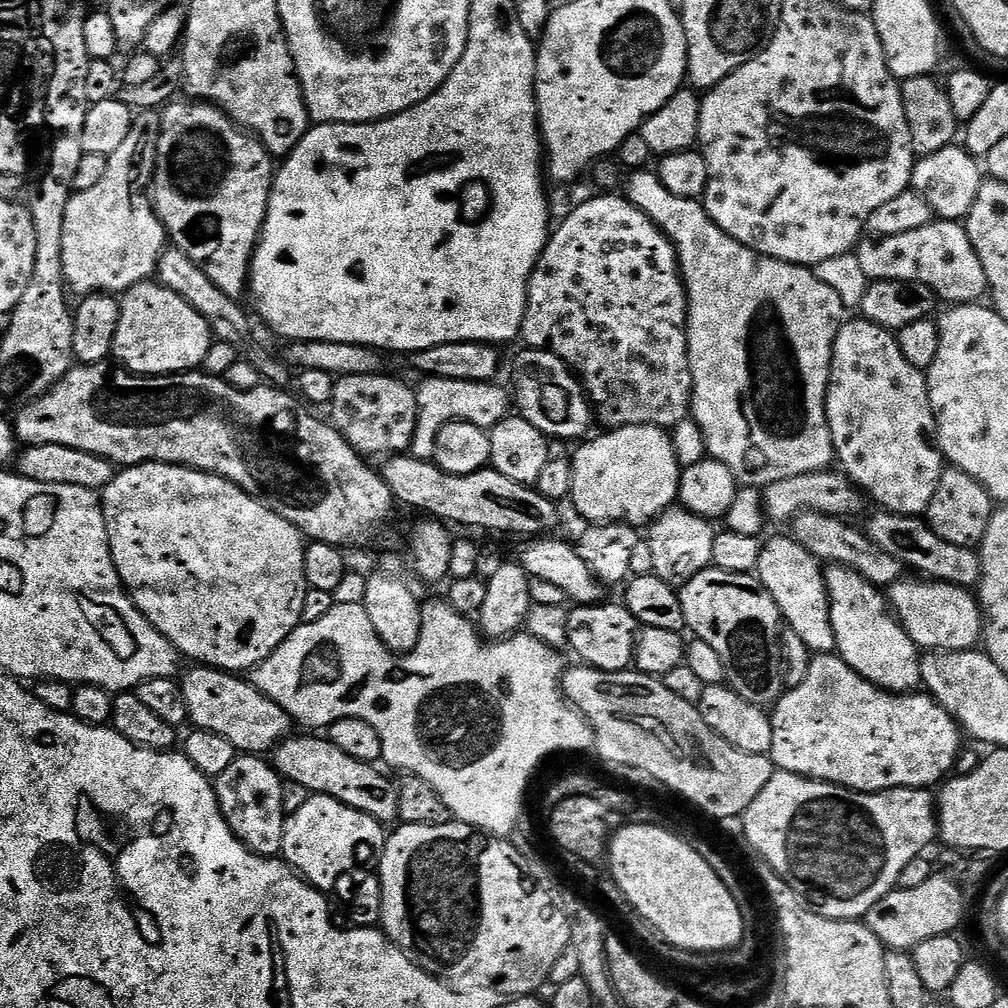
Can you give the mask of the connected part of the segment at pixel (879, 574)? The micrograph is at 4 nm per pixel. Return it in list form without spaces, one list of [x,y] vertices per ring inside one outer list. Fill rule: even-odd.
[[[802,512],[791,521],[790,535],[798,542],[798,546],[810,550],[815,560],[825,565],[841,564],[852,568],[858,574],[862,574],[866,582],[876,585],[881,590],[887,589],[895,580],[905,575],[905,566],[902,562],[898,562],[898,558],[893,558],[890,554],[886,554],[886,550],[874,546],[874,542],[870,542],[870,538],[864,535],[859,527],[851,528],[848,524],[851,523],[839,516],[823,516],[820,512]]]

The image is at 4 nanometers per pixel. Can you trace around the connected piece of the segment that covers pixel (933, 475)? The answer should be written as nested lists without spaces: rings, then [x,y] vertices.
[[[863,318],[855,319],[845,319],[840,325],[828,379],[826,418],[836,460],[844,475],[883,511],[898,516],[923,517],[946,467],[944,453],[940,451],[936,438],[936,419],[930,406],[928,377],[921,369],[906,362],[902,350],[898,350],[895,335],[889,329]]]

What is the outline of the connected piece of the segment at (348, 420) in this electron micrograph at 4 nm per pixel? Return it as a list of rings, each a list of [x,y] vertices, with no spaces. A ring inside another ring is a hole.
[[[388,375],[341,376],[334,386],[331,419],[348,445],[364,458],[394,457],[407,453],[412,446],[416,429],[416,393]]]

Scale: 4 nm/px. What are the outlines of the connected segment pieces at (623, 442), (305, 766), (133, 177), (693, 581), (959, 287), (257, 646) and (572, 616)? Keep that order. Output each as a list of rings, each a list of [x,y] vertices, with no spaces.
[[[627,424],[625,428],[613,428],[601,433],[601,436],[593,435],[585,439],[579,445],[581,448],[570,456],[574,470],[570,504],[576,507],[578,515],[585,516],[592,524],[641,526],[655,520],[661,512],[677,503],[682,469],[674,454],[671,435],[665,429],[653,424]]]
[[[304,735],[308,736],[289,736],[287,740],[276,745],[271,753],[271,763],[284,780],[299,782],[306,786],[310,794],[329,796],[362,814],[370,814],[385,826],[391,825],[391,820],[400,820],[397,785],[394,780],[392,784],[390,777],[383,776],[376,764],[363,764],[358,762],[358,758],[350,758],[350,754],[338,750],[338,746],[331,744],[327,738],[320,737],[319,740],[316,737],[319,735]]]
[[[156,110],[141,111],[133,119],[126,142],[122,142],[122,146],[118,146],[118,150],[108,157],[105,176],[90,190],[73,192],[68,200],[62,226],[62,266],[65,285],[73,293],[76,291],[77,297],[123,294],[134,285],[151,281],[157,275],[156,266],[166,251],[166,233],[152,206],[150,185],[156,175],[160,117],[161,113]]]
[[[709,566],[694,574],[679,593],[687,631],[718,650],[730,687],[754,706],[767,709],[775,705],[786,691],[784,668],[780,665],[782,617],[759,578]]]
[[[937,219],[918,230],[906,230],[906,234],[894,234],[890,238],[864,238],[854,251],[870,282],[918,282],[936,293],[941,301],[949,300],[947,303],[952,306],[979,301],[979,296],[988,292],[986,270],[982,270],[982,262],[978,262],[968,229],[954,220]]]
[[[134,464],[131,466],[124,466],[117,471],[116,476],[112,481],[102,489],[102,503],[104,506],[104,517],[106,518],[106,530],[108,531],[108,541],[110,542],[110,554],[114,558],[114,566],[120,575],[120,581],[124,584],[124,591],[127,592],[129,598],[136,604],[137,610],[150,621],[150,623],[160,631],[164,637],[176,647],[176,651],[180,653],[181,657],[188,656],[200,666],[207,666],[210,668],[219,668],[222,672],[231,672],[233,674],[244,674],[253,668],[257,668],[263,660],[268,660],[270,654],[274,654],[274,650],[278,650],[278,646],[282,646],[282,642],[295,630],[302,622],[302,602],[304,595],[309,590],[308,583],[304,577],[304,550],[306,547],[305,537],[296,529],[295,524],[286,522],[286,518],[282,518],[278,514],[274,514],[274,510],[270,510],[260,500],[256,500],[250,494],[246,494],[236,484],[232,484],[226,478],[215,476],[209,472],[199,472],[197,468],[183,468],[177,464]]]
[[[623,603],[581,604],[568,614],[568,648],[577,656],[581,665],[600,672],[627,672],[636,658],[636,638],[642,625],[630,614]]]

